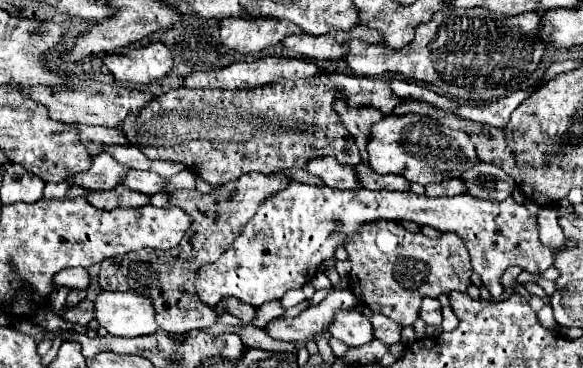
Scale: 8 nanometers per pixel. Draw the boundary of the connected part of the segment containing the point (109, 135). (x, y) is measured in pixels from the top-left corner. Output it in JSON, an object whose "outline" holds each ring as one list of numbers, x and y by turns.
{"outline":[[77,126,81,140,89,148,93,156,103,152,103,146,129,146,125,134,115,128,101,128,101,126]]}

